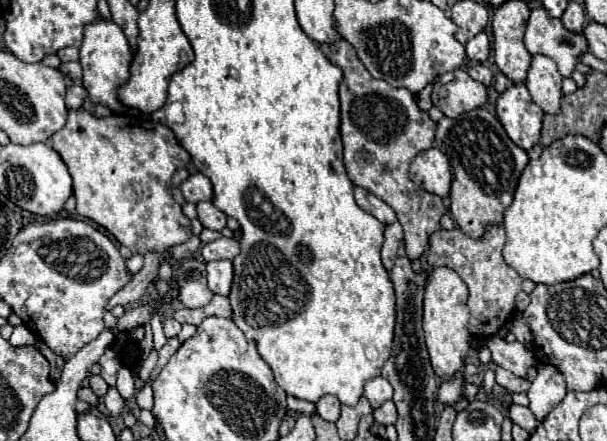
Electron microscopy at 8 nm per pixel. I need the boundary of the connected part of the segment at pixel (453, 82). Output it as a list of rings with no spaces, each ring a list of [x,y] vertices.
[[[455,69],[439,77],[433,83],[431,101],[447,117],[457,117],[471,109],[477,109],[487,103],[487,87],[469,77],[467,71]]]

